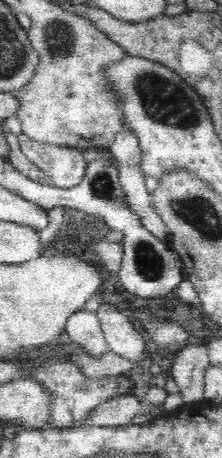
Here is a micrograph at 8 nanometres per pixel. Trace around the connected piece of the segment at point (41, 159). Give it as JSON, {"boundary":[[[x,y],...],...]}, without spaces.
{"boundary":[[[24,132],[16,135],[22,153],[34,165],[40,167],[44,175],[52,179],[56,187],[70,189],[78,185],[84,177],[86,162],[74,147],[43,144],[30,139]]]}

